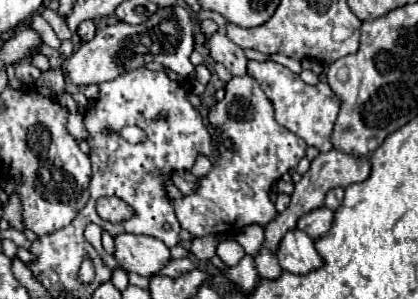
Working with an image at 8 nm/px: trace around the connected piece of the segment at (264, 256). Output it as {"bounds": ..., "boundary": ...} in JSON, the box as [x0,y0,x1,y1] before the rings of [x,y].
{"bounds":[254,149,372,279],"boundary":[[[332,149],[328,153],[320,153],[314,161],[312,161],[312,167],[310,171],[296,183],[294,187],[294,193],[292,193],[292,201],[288,205],[286,211],[282,211],[280,215],[274,217],[274,221],[270,221],[264,229],[264,243],[258,251],[258,255],[254,255],[254,263],[256,263],[256,271],[258,271],[258,277],[260,279],[278,279],[282,275],[282,267],[278,263],[278,257],[276,257],[276,251],[278,251],[278,245],[282,241],[282,237],[296,229],[296,223],[300,217],[308,215],[310,211],[318,209],[324,205],[324,197],[330,189],[334,187],[348,187],[352,183],[362,183],[370,177],[372,173],[372,163],[368,157],[356,157],[352,153],[342,153],[338,149]]]}

